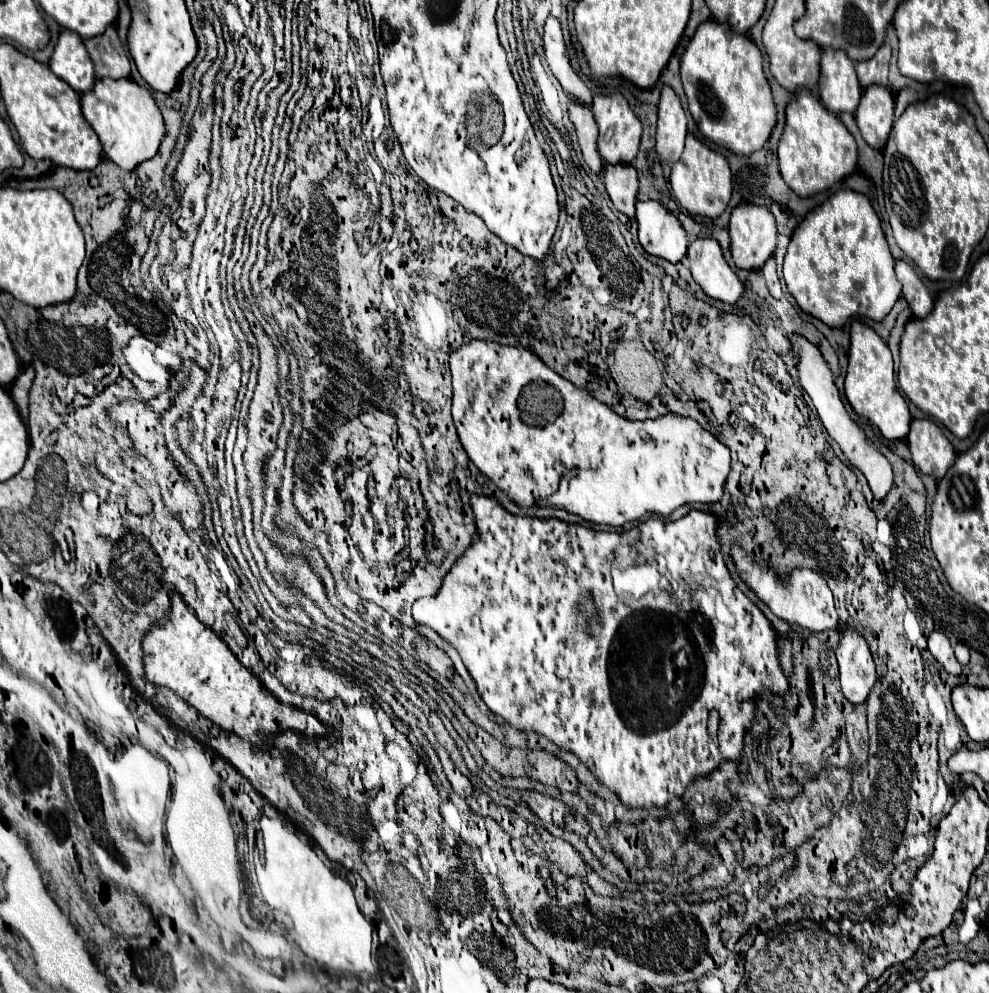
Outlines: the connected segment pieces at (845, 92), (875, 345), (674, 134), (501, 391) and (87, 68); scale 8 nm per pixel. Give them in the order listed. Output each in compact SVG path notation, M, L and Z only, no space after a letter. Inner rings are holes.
M823 51L819 97L823 105L833 113L855 113L861 99L861 85L857 81L855 63L843 51Z
M855 321L851 325L851 347L849 347L849 371L845 379L845 395L855 413L867 417L887 439L905 439L911 425L911 413L897 391L893 359L887 343L867 325Z
M663 87L659 101L657 121L657 153L661 159L675 163L683 153L683 141L687 135L687 117L679 97L671 87Z
M473 339L449 355L449 369L453 377L453 421L469 459L483 475L493 479L495 485L521 505L557 507L591 523L621 527L645 517L647 513L665 517L685 503L717 503L723 497L723 487L731 469L729 449L689 417L669 413L661 417L661 423L659 419L629 421L619 417L587 391L573 387L525 347ZM561 395L575 395L581 403L585 403L585 409L595 409L593 451L587 455L579 453L581 461L577 463L581 463L581 467L567 467L563 461L557 461L557 453L553 453L551 447L545 449L543 445L545 429L549 429L555 423L557 413L561 413Z
M63 29L63 33L59 35L49 67L57 77L67 81L77 93L91 91L97 81L97 75L89 59L89 53L83 45L83 39L77 33L67 29Z

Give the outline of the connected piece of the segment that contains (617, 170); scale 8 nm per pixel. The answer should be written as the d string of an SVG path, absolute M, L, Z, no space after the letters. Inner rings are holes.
M605 165L605 187L617 211L625 213L629 219L635 219L637 203L637 171L633 165Z

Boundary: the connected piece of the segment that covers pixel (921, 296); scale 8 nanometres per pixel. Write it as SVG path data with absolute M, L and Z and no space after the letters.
M897 261L895 273L897 273L897 279L903 283L903 297L907 299L913 315L917 319L927 317L933 309L933 299L931 299L927 287L923 285L921 277L917 275L915 267L905 263L905 261Z

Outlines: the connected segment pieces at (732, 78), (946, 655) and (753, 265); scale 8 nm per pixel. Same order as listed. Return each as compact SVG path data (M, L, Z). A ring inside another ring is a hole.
M701 23L683 53L681 79L689 111L709 141L737 155L751 155L767 143L777 123L777 109L763 73L761 51L747 35L731 31L725 23Z
M931 631L927 637L927 649L931 651L931 655L939 661L939 665L949 673L949 675L961 675L963 667L961 663L955 659L953 655L953 647L947 639L945 633L941 631Z
M737 205L729 221L733 263L739 269L761 269L777 247L775 219L759 205Z

